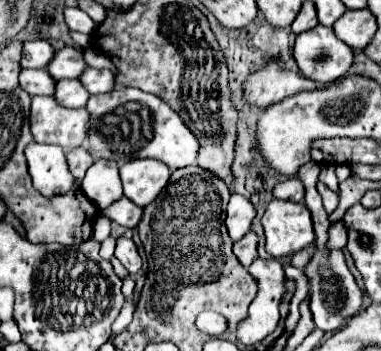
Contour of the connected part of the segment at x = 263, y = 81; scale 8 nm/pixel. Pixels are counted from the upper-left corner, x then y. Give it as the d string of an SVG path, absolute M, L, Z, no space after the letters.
M271 61L261 71L253 73L245 83L245 99L247 103L255 103L259 107L269 107L297 91L315 89L317 83L305 79L297 73L283 69L277 61Z

